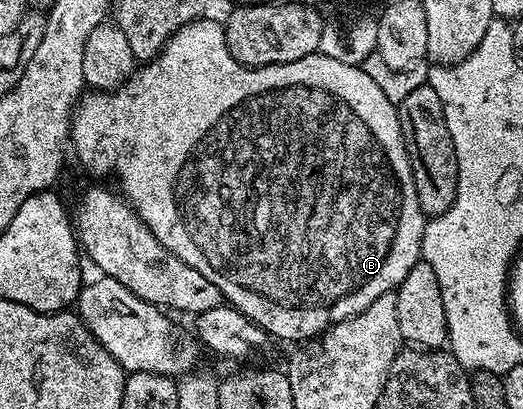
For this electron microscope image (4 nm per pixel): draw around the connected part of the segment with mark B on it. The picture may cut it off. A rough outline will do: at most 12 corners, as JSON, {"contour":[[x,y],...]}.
{"contour":[[223,24],[72,110],[182,263],[269,338],[400,288],[397,106]]}

